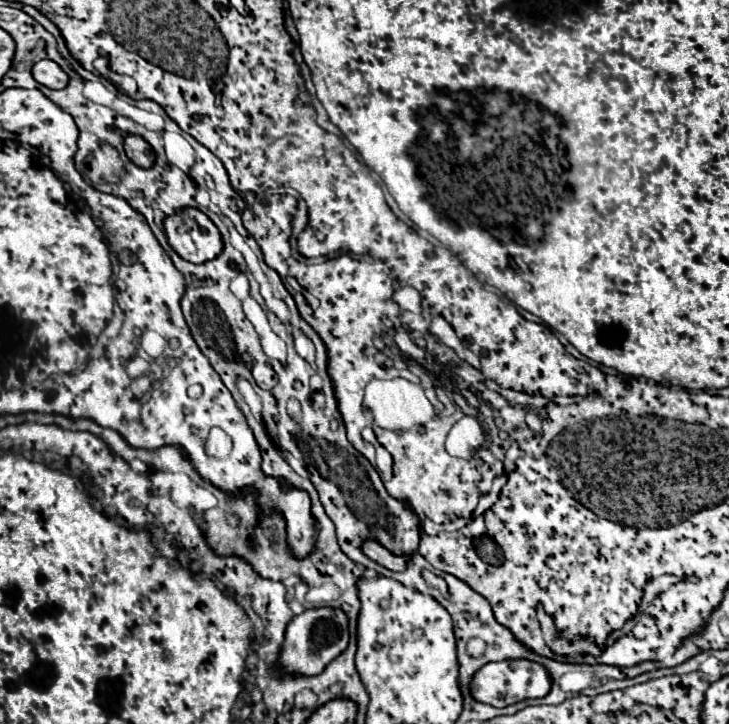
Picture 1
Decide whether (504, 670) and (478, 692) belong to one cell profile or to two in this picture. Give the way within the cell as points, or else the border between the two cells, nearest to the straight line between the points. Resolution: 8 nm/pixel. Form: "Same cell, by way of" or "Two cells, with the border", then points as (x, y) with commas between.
Same cell, by way of (491, 685)

